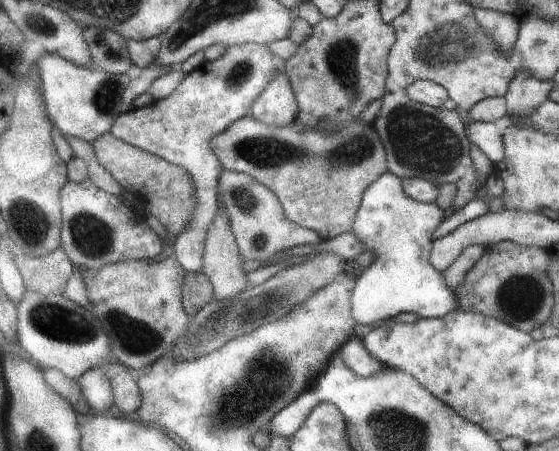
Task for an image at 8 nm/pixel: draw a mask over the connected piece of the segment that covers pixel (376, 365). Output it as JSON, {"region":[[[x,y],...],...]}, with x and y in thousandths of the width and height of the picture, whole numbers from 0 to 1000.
{"region":[[[624,747],[610,767],[608,783],[619,809],[648,836],[662,836],[683,818],[685,807],[660,785],[646,747]]]}

